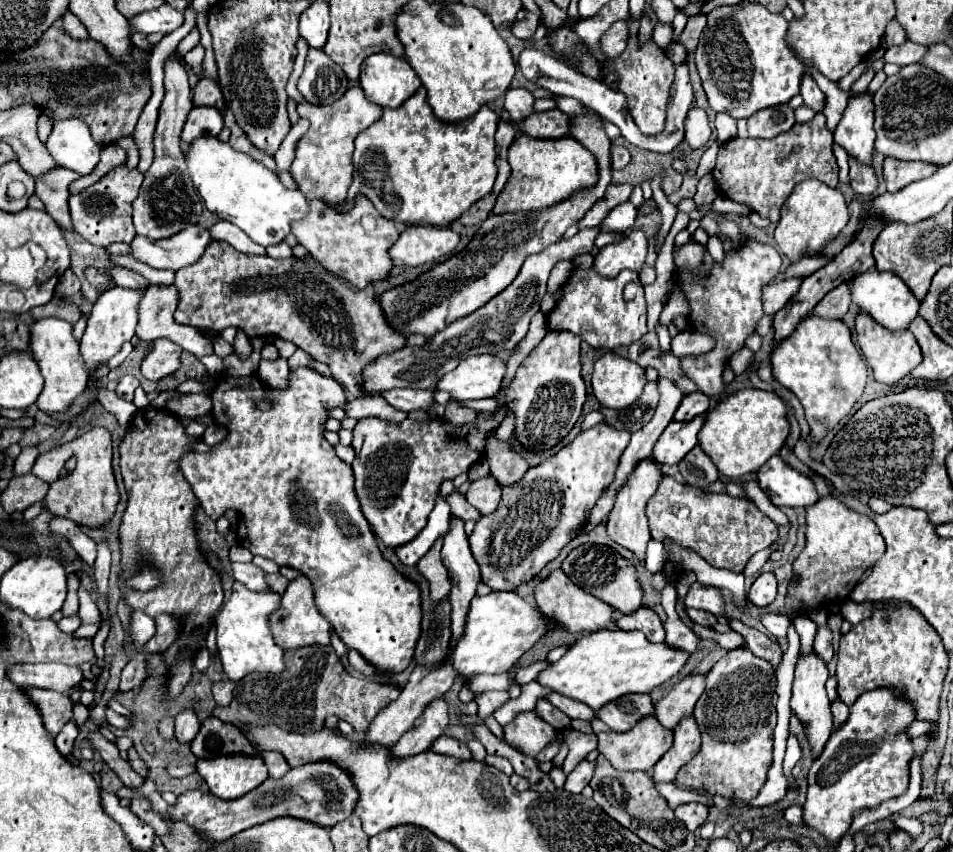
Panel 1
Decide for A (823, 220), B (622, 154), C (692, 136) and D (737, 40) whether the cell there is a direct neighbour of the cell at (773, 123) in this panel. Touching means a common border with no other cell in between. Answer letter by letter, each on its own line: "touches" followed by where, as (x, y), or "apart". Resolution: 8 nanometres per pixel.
A: apart
B: apart
C: apart
D: touches (766, 108)

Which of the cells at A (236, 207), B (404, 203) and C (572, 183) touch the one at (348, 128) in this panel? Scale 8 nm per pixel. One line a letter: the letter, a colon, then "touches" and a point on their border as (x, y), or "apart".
A: touches (303, 193)
B: touches (354, 150)
C: apart

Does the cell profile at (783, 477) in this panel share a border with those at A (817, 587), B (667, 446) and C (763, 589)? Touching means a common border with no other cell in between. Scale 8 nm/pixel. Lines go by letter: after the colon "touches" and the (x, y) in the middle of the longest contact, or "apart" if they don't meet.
A: touches (813, 504)
B: apart
C: apart

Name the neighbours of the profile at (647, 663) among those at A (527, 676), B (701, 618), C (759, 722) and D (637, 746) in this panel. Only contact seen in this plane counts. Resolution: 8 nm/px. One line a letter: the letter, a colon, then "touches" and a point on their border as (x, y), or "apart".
A: touches (541, 671)
B: apart
C: apart
D: apart

